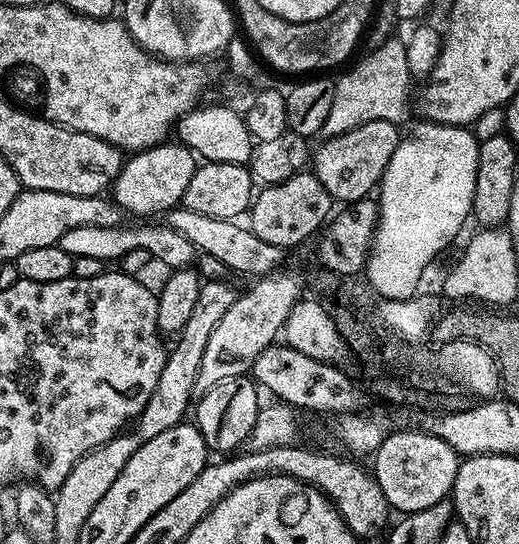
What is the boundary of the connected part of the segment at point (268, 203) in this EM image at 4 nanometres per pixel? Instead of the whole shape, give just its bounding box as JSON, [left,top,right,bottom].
[248,172,332,251]

